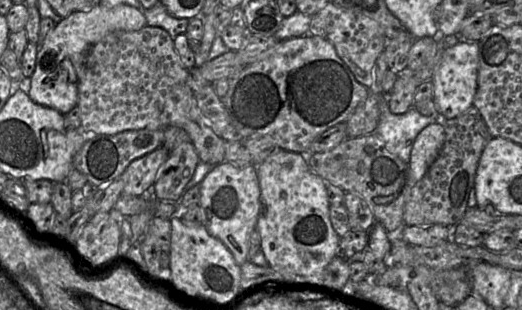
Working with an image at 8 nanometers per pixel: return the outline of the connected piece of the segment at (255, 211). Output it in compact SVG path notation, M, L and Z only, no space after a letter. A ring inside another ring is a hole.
M229 162L214 165L200 183L199 205L206 212L205 227L232 253L238 265L248 262L249 238L256 229L260 212L260 186L257 167L237 167Z

